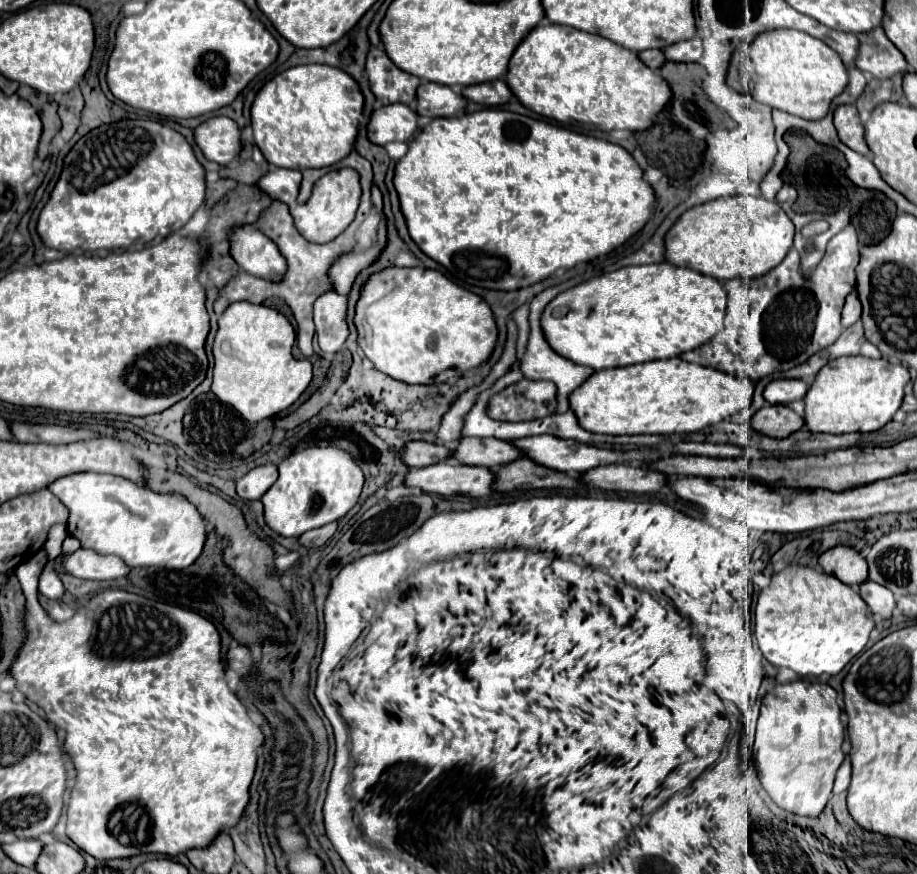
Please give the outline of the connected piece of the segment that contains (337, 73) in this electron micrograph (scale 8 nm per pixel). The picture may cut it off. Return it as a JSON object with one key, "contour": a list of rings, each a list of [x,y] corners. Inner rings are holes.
{"contour":[[[323,64],[289,68],[269,80],[251,106],[253,142],[265,160],[279,168],[325,168],[353,150],[363,94],[349,74]]]}

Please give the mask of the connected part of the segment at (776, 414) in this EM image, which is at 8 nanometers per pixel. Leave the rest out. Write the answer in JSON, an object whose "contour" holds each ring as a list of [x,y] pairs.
{"contour":[[[767,404],[751,416],[751,426],[765,436],[785,438],[804,425],[804,416],[794,411],[790,404]]]}

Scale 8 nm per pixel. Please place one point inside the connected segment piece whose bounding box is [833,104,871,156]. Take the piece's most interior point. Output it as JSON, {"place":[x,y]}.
{"place":[846,120]}

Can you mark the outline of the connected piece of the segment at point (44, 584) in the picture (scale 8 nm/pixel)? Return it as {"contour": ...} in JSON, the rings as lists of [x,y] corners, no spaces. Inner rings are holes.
{"contour":[[[53,560],[47,562],[47,566],[39,578],[39,592],[51,600],[61,600],[65,594],[65,588],[63,588],[59,576],[53,572],[53,564],[55,564]]]}

